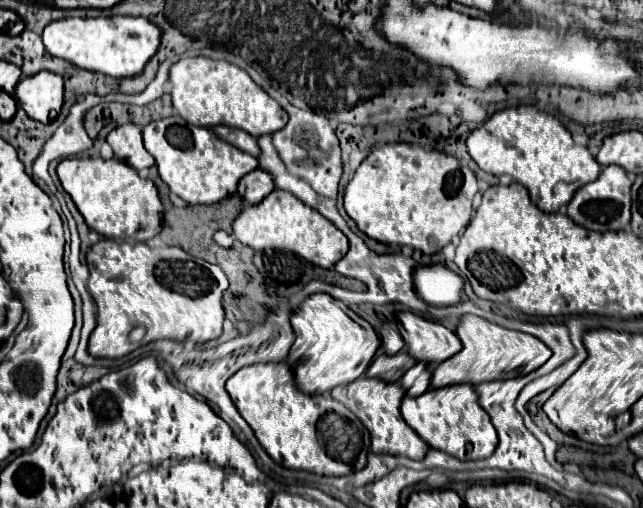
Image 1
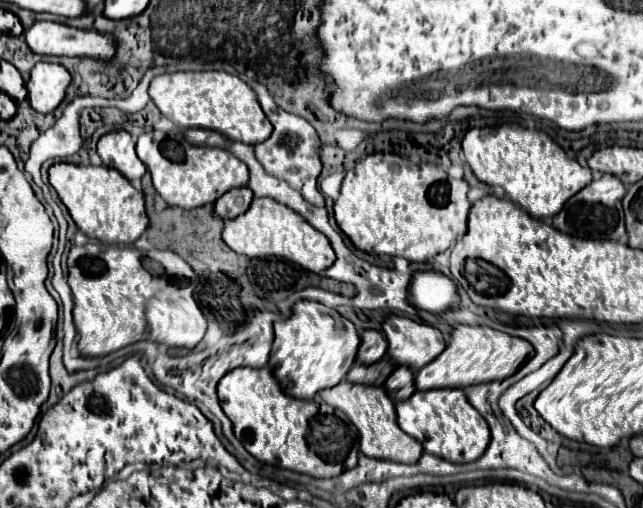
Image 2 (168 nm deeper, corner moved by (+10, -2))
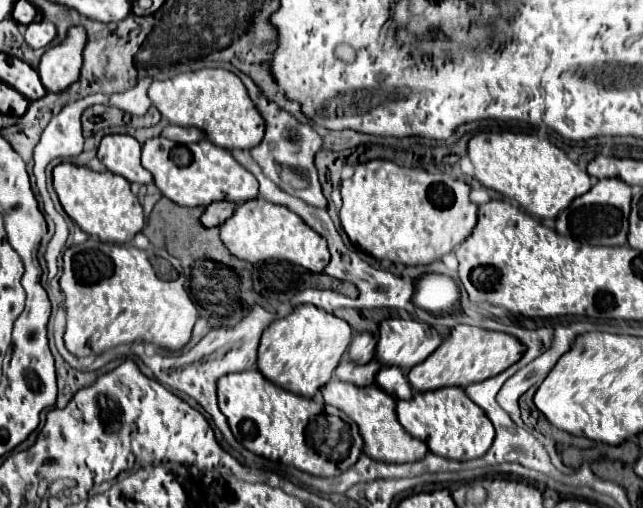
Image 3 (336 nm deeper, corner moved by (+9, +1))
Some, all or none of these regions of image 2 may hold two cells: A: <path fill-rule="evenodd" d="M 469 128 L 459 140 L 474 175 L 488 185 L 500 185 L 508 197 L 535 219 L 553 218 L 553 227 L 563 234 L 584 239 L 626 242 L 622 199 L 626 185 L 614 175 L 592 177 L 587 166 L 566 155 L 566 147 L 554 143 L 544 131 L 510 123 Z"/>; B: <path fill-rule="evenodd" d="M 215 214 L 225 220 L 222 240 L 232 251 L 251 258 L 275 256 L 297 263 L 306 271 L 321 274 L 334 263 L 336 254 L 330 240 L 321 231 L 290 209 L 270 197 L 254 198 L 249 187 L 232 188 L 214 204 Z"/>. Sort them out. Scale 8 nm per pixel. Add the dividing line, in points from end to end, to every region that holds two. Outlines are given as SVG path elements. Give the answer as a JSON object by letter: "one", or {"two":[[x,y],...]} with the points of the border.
{"A":{"two":[[592,178],[571,197],[552,217]]},"B":{"two":[[253,197],[244,212],[225,220]]}}

